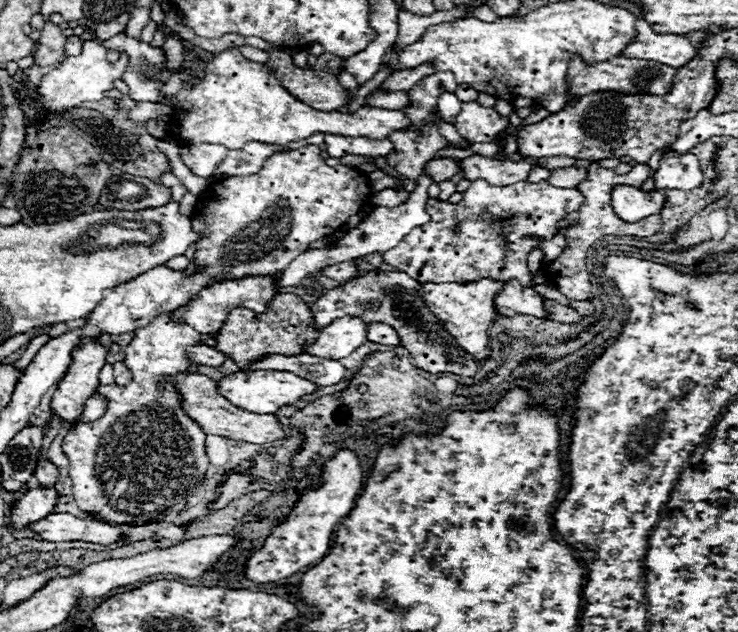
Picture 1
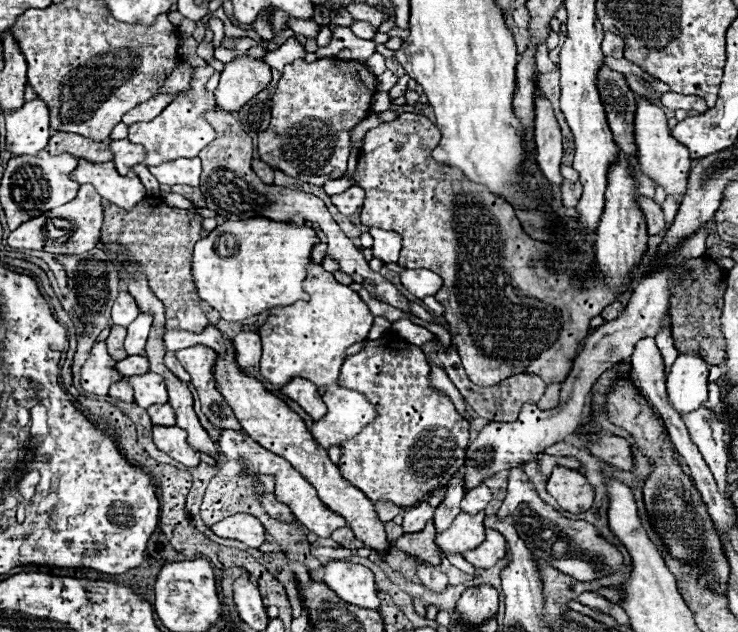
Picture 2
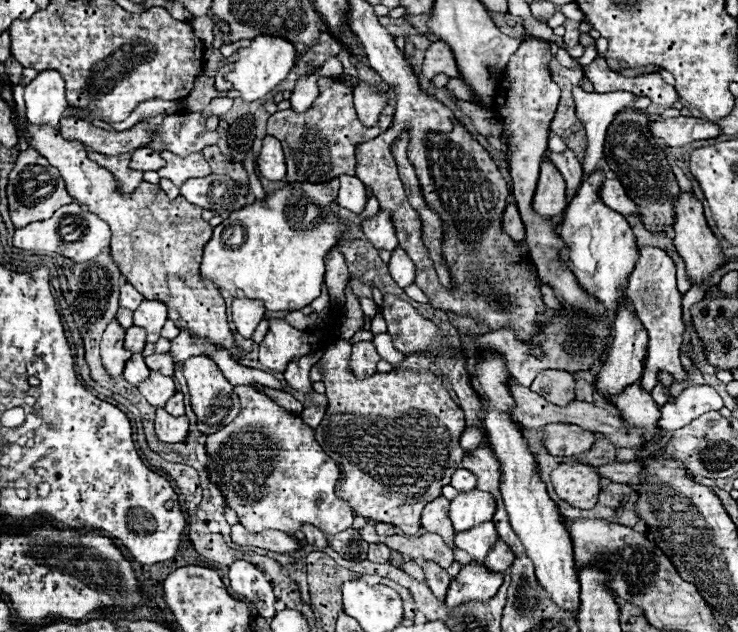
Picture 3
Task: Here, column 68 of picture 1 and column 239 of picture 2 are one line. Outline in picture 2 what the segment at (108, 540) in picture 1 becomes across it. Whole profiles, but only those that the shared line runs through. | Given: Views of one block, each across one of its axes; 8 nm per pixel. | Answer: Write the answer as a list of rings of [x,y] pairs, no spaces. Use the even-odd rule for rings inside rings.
[[[250,514],[228,516],[228,518],[220,520],[218,524],[210,526],[210,528],[216,536],[230,538],[230,540],[240,540],[240,542],[248,544],[250,548],[260,548],[266,540],[262,522],[254,516],[250,516]]]

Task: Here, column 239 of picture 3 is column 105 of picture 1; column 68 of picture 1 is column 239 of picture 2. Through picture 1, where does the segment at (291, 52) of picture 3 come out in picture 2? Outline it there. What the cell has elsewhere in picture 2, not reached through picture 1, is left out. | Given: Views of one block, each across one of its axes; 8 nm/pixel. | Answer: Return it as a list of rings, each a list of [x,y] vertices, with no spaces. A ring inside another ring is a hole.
[[[250,54],[238,56],[236,60],[226,62],[224,70],[220,72],[220,84],[214,90],[216,106],[226,112],[238,112],[250,98],[254,98],[258,92],[266,90],[270,80],[272,80],[272,72],[270,72],[270,66],[264,64],[264,58],[254,58]]]

